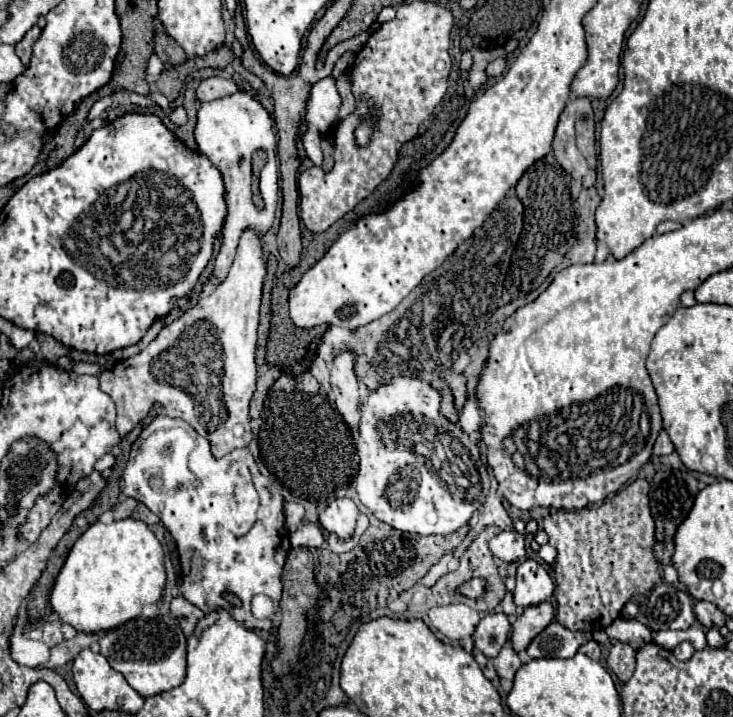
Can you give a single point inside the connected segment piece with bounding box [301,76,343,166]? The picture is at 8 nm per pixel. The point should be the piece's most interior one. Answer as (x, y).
(323, 103)

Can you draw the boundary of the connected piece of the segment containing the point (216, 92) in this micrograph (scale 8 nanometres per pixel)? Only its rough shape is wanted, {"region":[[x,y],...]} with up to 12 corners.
{"region":[[205,78],[197,98],[215,100],[245,88],[243,80]]}

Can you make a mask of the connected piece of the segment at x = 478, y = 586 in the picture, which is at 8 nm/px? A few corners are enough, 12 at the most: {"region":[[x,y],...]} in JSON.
{"region":[[479,578],[469,580],[459,592],[477,598],[485,590],[485,582]]}

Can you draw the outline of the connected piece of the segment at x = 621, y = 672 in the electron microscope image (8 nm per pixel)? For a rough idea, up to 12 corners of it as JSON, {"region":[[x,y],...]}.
{"region":[[617,642],[607,666],[619,682],[627,682],[635,670],[635,650]]}

